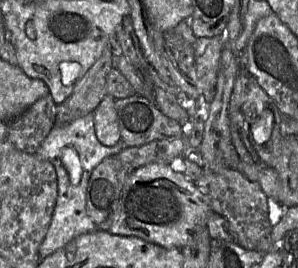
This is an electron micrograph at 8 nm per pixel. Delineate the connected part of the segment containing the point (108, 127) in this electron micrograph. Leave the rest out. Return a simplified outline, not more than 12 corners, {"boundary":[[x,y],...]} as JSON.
{"boundary":[[106,94],[94,110],[104,146],[121,140],[115,99]]}

